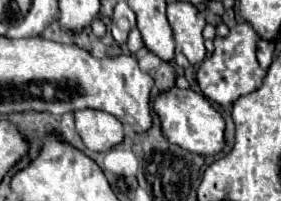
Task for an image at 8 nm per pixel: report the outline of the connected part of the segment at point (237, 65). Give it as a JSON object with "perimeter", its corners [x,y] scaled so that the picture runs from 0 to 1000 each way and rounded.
{"perimeter":[[[886,109],[836,119],[815,179],[772,189],[772,289],[758,289],[751,269],[744,299],[722,299],[715,338],[701,348],[708,438],[751,507],[808,527],[808,517],[829,517],[851,478],[886,468],[929,428],[936,388],[915,368],[922,318],[907,289],[915,199],[922,199],[922,169],[900,149],[900,129],[886,129]]]}

